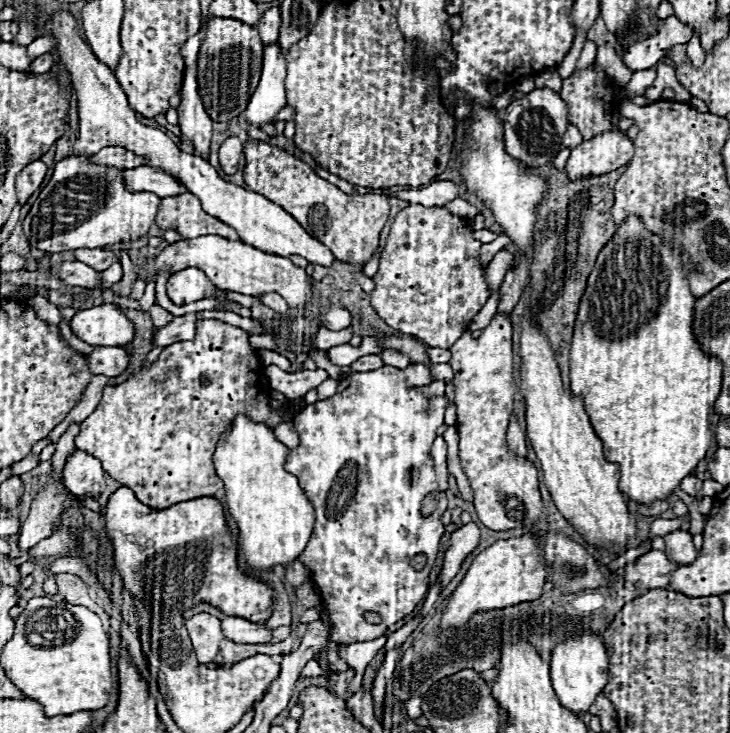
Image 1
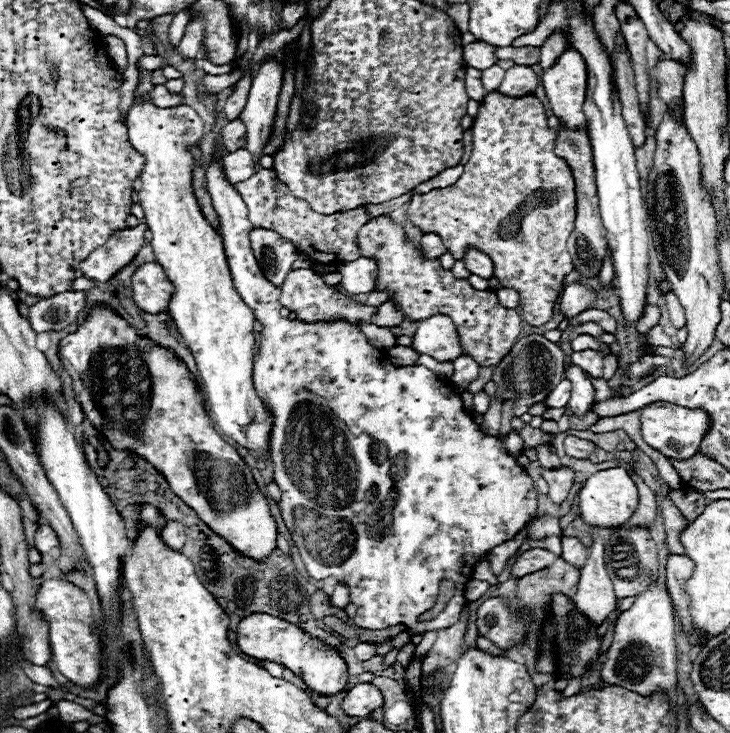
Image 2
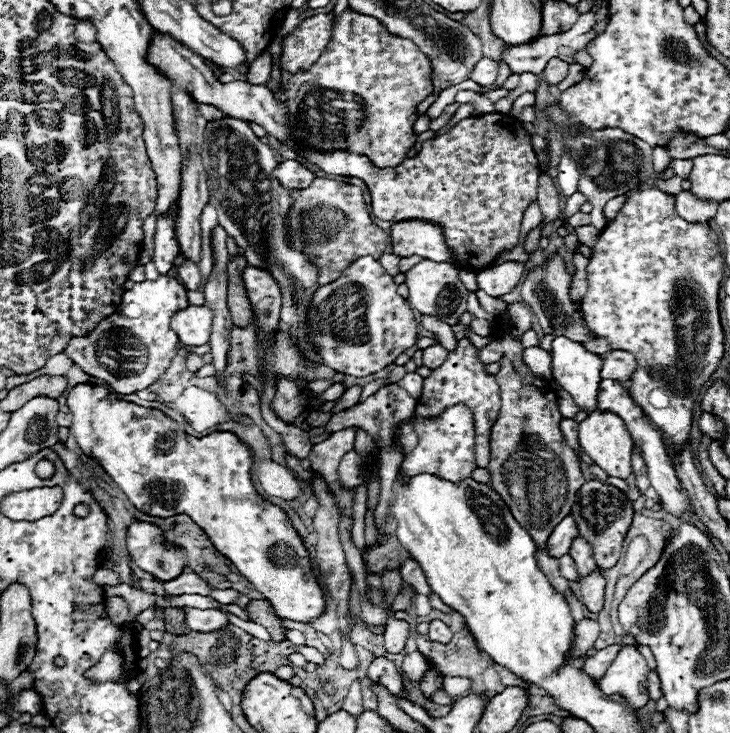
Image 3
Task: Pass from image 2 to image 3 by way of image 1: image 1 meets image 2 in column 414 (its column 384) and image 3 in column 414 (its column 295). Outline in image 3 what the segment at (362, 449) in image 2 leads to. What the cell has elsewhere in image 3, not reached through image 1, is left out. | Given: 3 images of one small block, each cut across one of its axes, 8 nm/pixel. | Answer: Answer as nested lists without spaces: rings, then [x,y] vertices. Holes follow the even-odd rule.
[[[456,404],[432,420],[412,416],[412,424],[418,434],[418,446],[402,462],[402,470],[408,476],[426,472],[426,474],[434,474],[434,476],[440,476],[440,478],[452,480],[452,482],[470,476],[470,472],[476,468],[474,420],[472,420],[472,412],[464,404]]]

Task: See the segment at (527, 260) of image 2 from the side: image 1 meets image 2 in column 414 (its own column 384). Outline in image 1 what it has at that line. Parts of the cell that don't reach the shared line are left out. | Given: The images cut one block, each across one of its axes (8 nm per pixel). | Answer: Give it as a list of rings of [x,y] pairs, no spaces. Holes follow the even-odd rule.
[[[260,140],[244,144],[246,168],[244,182],[252,192],[258,192],[280,204],[294,216],[302,228],[326,244],[334,256],[350,264],[366,264],[378,248],[380,230],[390,218],[390,198],[384,194],[346,194],[338,186],[320,178],[312,166],[288,154],[284,148],[270,146]]]

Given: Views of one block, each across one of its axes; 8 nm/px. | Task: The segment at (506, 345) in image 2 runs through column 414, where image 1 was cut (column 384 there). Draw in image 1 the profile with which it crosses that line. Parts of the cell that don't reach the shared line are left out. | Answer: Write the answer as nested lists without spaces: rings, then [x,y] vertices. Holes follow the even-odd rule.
[[[412,204],[404,208],[398,212],[392,224],[380,256],[378,272],[372,276],[374,290],[368,294],[370,306],[390,328],[416,336],[430,348],[450,348],[468,330],[468,324],[490,296],[484,280],[484,268],[476,260],[480,246],[482,242],[472,238],[472,228],[466,218],[454,216],[448,210],[436,206],[428,208],[422,204]]]

